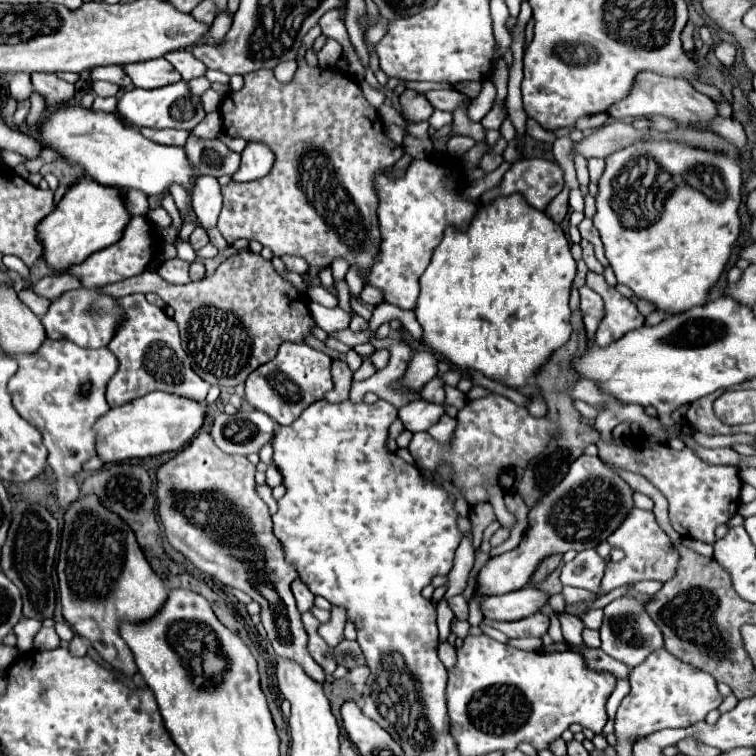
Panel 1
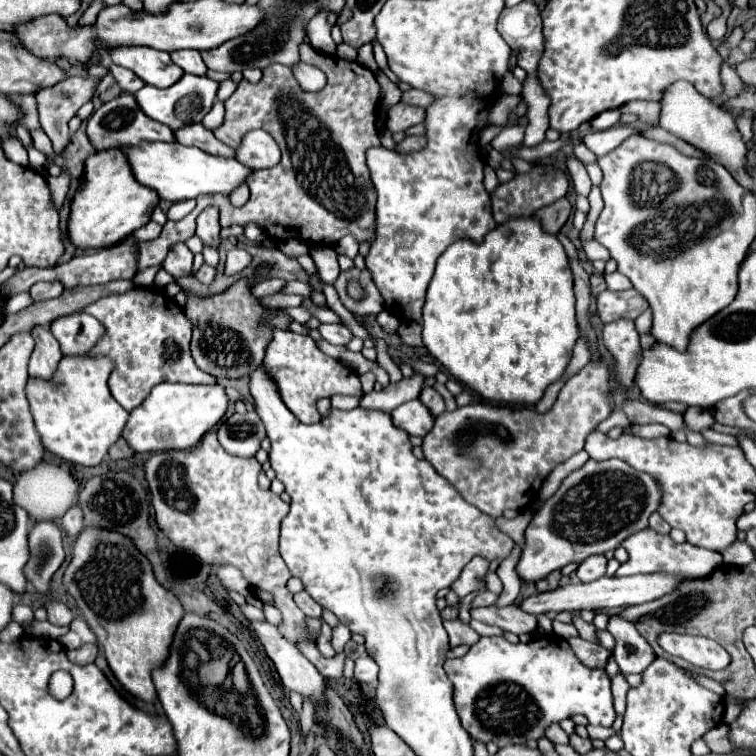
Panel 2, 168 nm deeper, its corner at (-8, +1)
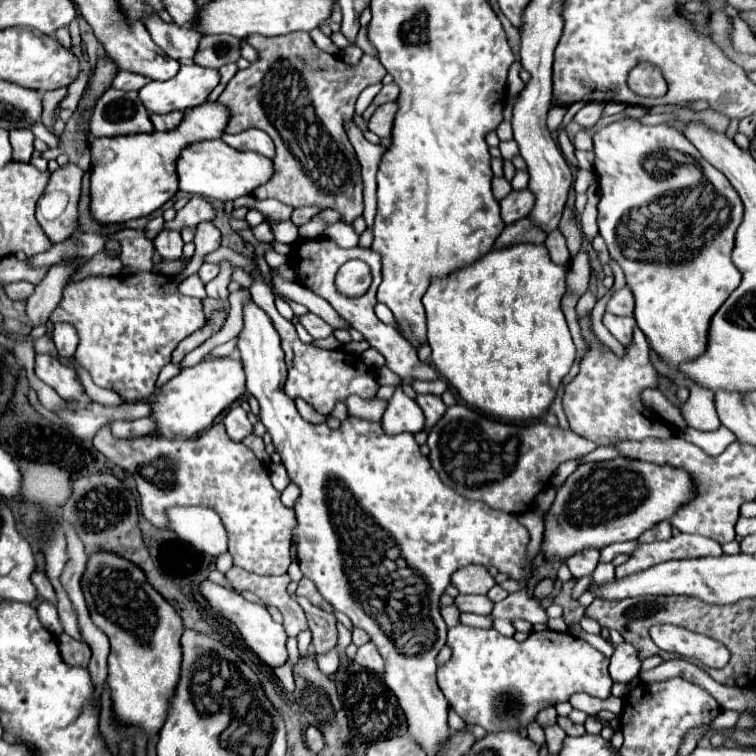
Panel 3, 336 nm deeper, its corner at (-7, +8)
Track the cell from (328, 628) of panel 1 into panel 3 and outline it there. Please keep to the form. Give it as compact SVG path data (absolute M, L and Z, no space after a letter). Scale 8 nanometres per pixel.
M330 650L328 654L318 656L318 668L320 668L326 676L334 674L334 672L338 670L338 652L336 652L336 650Z

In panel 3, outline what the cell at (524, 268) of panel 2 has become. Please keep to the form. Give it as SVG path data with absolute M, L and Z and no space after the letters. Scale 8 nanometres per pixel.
M536 244L492 250L472 266L466 266L448 278L434 280L424 294L422 304L428 316L428 344L436 370L458 390L460 398L472 410L508 422L544 416L576 360L576 346L560 310L564 292L566 270L550 260L546 246Z

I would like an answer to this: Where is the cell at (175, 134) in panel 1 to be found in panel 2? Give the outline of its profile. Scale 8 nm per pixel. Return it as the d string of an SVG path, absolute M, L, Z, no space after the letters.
M131 93L119 95L117 99L105 103L99 107L93 117L89 117L87 123L87 137L95 151L105 151L113 147L127 147L127 145L139 145L141 141L175 141L175 131L163 123L157 123L149 119L137 105L135 97Z

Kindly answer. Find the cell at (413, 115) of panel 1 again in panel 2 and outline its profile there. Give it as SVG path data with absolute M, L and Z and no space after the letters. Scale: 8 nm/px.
M393 105L389 109L389 119L387 119L387 129L393 133L399 131L407 131L409 127L423 123L425 121L425 109L423 107L415 107L415 105Z

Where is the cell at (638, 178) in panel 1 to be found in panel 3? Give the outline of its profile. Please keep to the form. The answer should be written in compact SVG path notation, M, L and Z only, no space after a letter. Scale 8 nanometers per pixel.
M618 120L612 122L604 128L600 128L594 136L594 170L598 176L598 186L600 186L600 204L598 204L598 226L600 226L600 234L606 240L606 246L610 250L610 256L620 264L620 268L626 274L626 284L634 294L636 300L636 308L634 308L634 318L638 322L638 328L646 334L650 348L658 354L658 358L662 362L666 362L670 368L678 368L684 362L696 360L700 354L706 352L708 346L708 328L710 328L710 318L714 316L714 312L726 302L726 298L732 294L732 290L738 288L742 274L738 272L738 268L734 266L730 252L734 248L734 236L736 230L742 222L742 200L740 196L732 190L732 184L728 182L728 178L716 170L712 164L708 164L698 150L688 142L688 138L676 130L674 126L668 124L660 124L660 126L646 126L640 124L638 120Z

